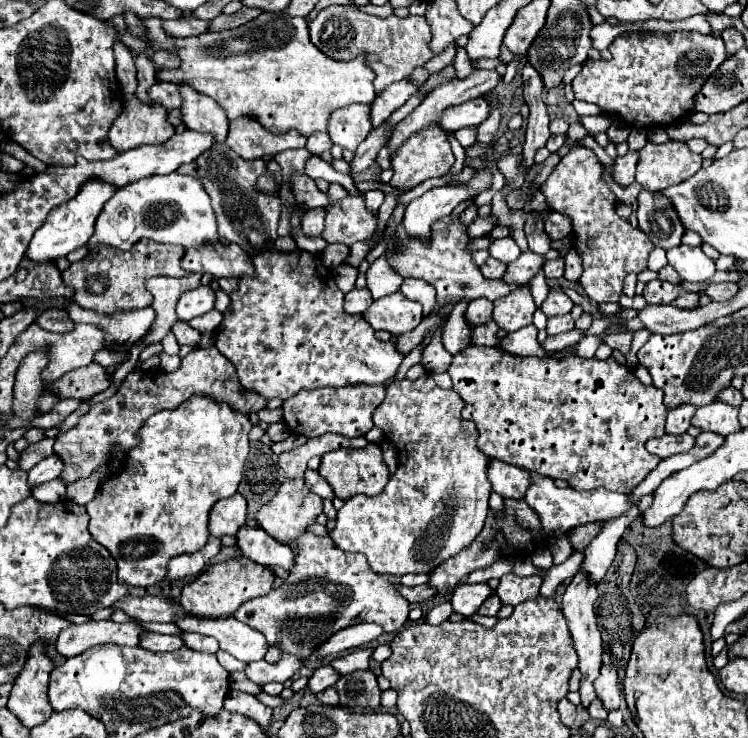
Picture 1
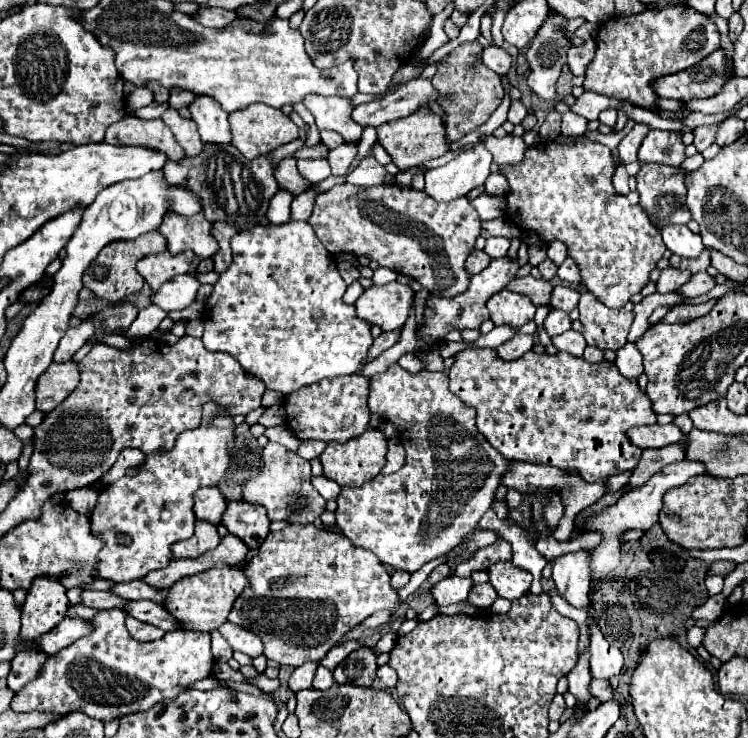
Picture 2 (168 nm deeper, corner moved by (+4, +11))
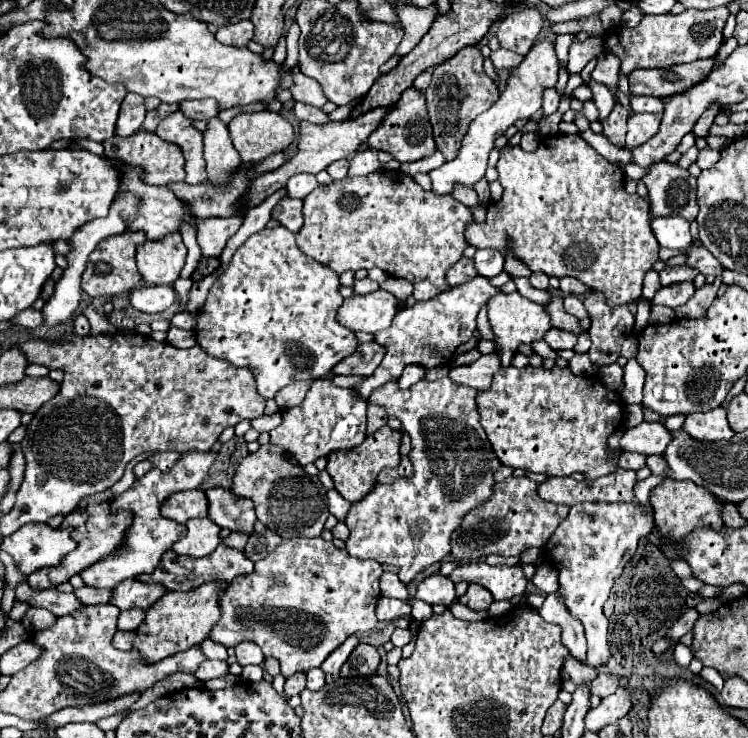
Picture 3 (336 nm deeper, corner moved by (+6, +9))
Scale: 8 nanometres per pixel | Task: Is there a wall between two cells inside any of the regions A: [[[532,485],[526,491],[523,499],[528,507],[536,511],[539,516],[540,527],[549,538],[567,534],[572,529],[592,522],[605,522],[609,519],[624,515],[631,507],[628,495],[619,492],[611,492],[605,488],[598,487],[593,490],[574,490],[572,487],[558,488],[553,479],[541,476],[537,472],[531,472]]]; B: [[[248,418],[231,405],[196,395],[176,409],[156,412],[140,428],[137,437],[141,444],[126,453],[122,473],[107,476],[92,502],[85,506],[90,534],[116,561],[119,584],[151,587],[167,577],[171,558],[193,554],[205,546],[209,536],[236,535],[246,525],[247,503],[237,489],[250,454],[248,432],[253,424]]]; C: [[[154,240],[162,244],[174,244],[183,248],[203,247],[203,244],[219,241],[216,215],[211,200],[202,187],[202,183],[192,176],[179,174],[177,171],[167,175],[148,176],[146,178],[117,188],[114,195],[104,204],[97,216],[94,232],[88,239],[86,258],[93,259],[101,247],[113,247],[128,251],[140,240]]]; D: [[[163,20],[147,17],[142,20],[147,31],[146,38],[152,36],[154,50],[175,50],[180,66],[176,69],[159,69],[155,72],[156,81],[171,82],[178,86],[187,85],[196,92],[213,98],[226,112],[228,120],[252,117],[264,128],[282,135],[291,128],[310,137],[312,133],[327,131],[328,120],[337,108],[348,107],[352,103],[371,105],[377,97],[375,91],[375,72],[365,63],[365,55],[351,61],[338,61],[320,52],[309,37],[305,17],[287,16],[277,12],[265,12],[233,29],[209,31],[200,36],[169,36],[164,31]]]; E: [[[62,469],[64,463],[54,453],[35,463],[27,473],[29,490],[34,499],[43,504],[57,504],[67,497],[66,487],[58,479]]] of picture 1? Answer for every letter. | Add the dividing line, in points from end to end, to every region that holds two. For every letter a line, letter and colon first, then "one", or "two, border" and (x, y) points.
A: one
B: two, border (236, 493), (219, 499), (210, 508), (207, 530), (211, 535)
C: one
D: one
E: two, border (57, 478), (40, 483), (32, 491)

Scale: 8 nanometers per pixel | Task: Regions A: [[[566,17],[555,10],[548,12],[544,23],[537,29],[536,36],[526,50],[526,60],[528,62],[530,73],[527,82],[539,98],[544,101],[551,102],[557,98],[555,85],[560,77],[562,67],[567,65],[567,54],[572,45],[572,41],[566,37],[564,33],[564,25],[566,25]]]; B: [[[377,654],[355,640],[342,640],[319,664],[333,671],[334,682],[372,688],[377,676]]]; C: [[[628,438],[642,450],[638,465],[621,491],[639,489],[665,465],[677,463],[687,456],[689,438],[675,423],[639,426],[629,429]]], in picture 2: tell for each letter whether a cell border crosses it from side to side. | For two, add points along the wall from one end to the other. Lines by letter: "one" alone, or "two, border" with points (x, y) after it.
A: one
B: two, border (362, 647), (348, 654), (333, 670)
C: two, border (686, 437), (672, 444), (665, 444), (662, 447), (648, 447), (642, 450)

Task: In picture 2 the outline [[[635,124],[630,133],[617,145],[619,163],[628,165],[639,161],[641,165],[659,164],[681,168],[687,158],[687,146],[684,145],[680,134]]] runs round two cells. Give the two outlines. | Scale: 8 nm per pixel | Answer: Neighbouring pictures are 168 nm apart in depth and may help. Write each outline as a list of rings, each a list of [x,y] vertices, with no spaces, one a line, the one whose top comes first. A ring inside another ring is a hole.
[[[635,123],[633,129],[620,141],[617,145],[617,153],[619,154],[618,161],[622,165],[628,165],[633,161],[637,161],[637,153],[640,145],[646,137],[647,133],[651,131],[646,125]]]
[[[654,128],[644,137],[637,153],[637,161],[641,165],[659,164],[681,168],[687,158],[686,147],[677,132]]]

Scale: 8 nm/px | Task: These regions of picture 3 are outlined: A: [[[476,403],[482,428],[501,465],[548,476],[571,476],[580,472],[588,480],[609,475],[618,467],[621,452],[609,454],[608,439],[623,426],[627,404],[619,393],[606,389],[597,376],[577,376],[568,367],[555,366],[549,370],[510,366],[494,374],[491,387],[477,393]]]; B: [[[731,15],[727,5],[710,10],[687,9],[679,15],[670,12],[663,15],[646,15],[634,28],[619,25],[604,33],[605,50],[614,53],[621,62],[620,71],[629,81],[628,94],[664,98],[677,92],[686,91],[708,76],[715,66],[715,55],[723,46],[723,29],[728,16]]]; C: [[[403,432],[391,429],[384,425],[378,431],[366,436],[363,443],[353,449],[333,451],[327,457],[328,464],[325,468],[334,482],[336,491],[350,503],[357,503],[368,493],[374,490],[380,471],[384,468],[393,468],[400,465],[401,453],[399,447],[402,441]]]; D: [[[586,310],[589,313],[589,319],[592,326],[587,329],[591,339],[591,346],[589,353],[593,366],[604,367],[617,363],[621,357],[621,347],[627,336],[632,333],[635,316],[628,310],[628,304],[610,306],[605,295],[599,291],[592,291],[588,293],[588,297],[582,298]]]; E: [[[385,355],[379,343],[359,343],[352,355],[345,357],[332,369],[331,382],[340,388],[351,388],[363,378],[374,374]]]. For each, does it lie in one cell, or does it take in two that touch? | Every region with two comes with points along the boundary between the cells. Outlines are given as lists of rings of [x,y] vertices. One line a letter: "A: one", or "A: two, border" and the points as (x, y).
A: one
B: two, border (714, 58), (704, 57), (662, 67), (640, 67), (627, 76)
C: one
D: one
E: two, border (331, 376), (358, 375), (362, 378)

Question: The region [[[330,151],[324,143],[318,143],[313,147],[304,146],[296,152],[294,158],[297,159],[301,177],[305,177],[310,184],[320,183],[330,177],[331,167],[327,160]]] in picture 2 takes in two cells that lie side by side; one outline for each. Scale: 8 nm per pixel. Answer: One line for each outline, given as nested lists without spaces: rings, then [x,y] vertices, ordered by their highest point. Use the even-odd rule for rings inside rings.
[[[318,143],[313,147],[304,146],[294,154],[295,159],[327,159],[331,150],[324,143]]]
[[[297,159],[298,172],[310,184],[320,183],[330,177],[331,167],[327,159]]]

